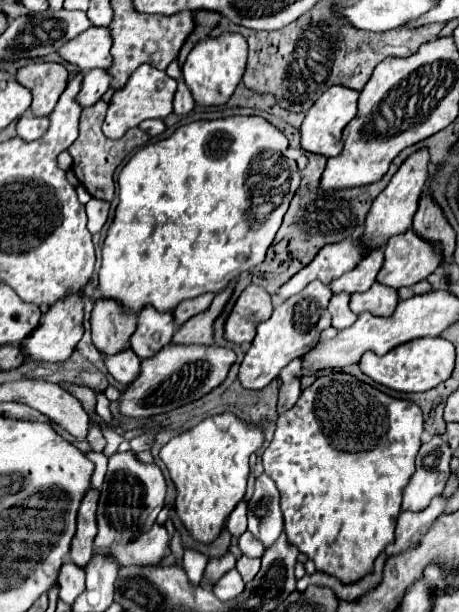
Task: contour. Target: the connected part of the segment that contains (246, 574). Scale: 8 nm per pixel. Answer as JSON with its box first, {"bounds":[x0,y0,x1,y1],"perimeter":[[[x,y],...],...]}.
{"bounds":[236,555,260,583],"perimeter":[[[242,555],[242,557],[238,559],[236,569],[242,573],[244,583],[248,583],[248,581],[252,581],[252,579],[256,577],[256,573],[258,573],[258,569],[260,569],[260,559],[250,559],[250,557],[244,557],[244,555]]]}

